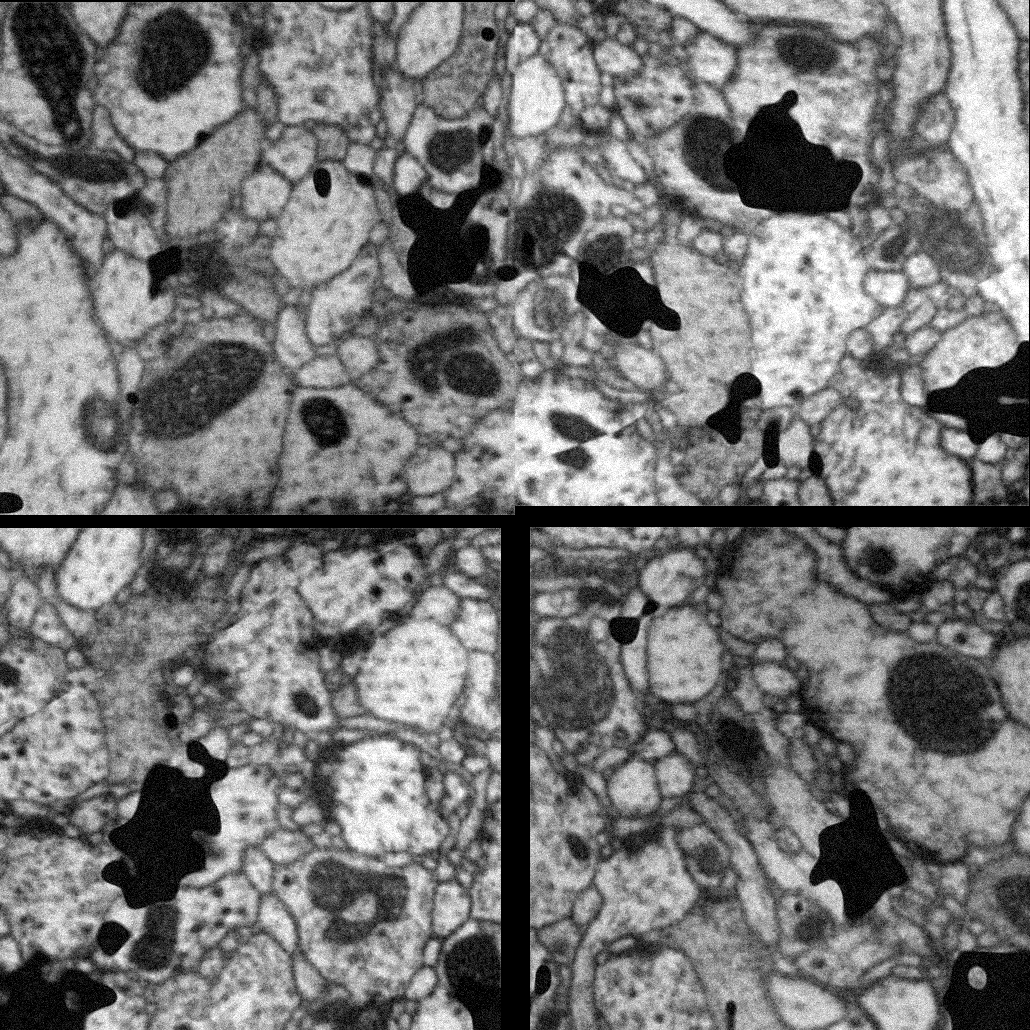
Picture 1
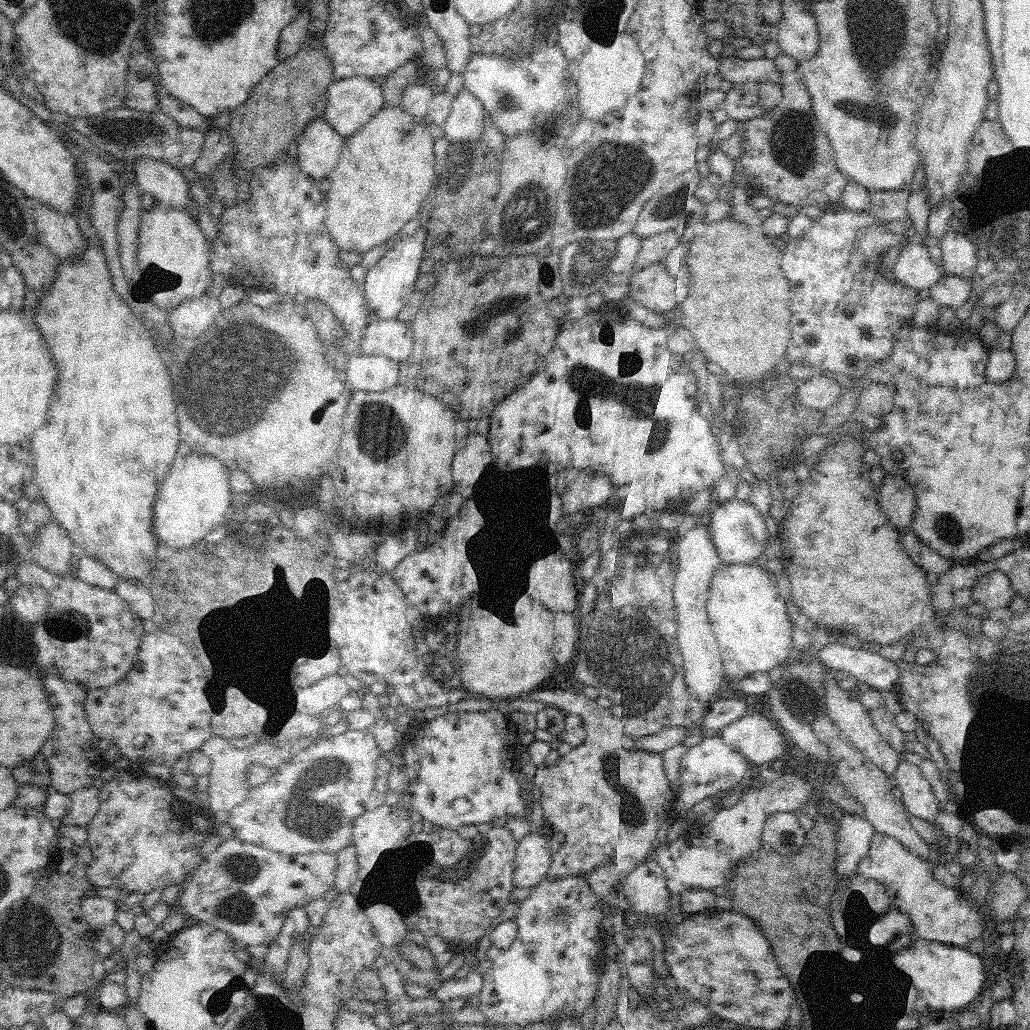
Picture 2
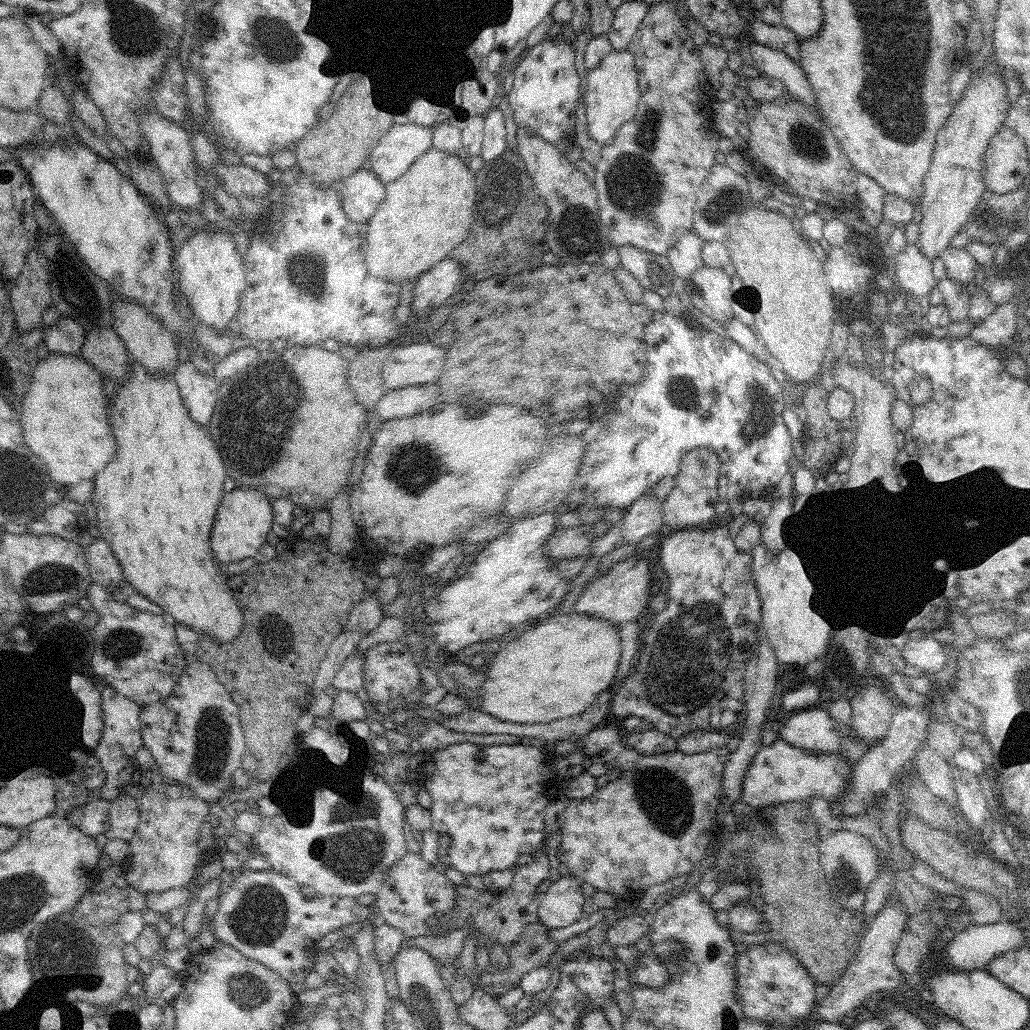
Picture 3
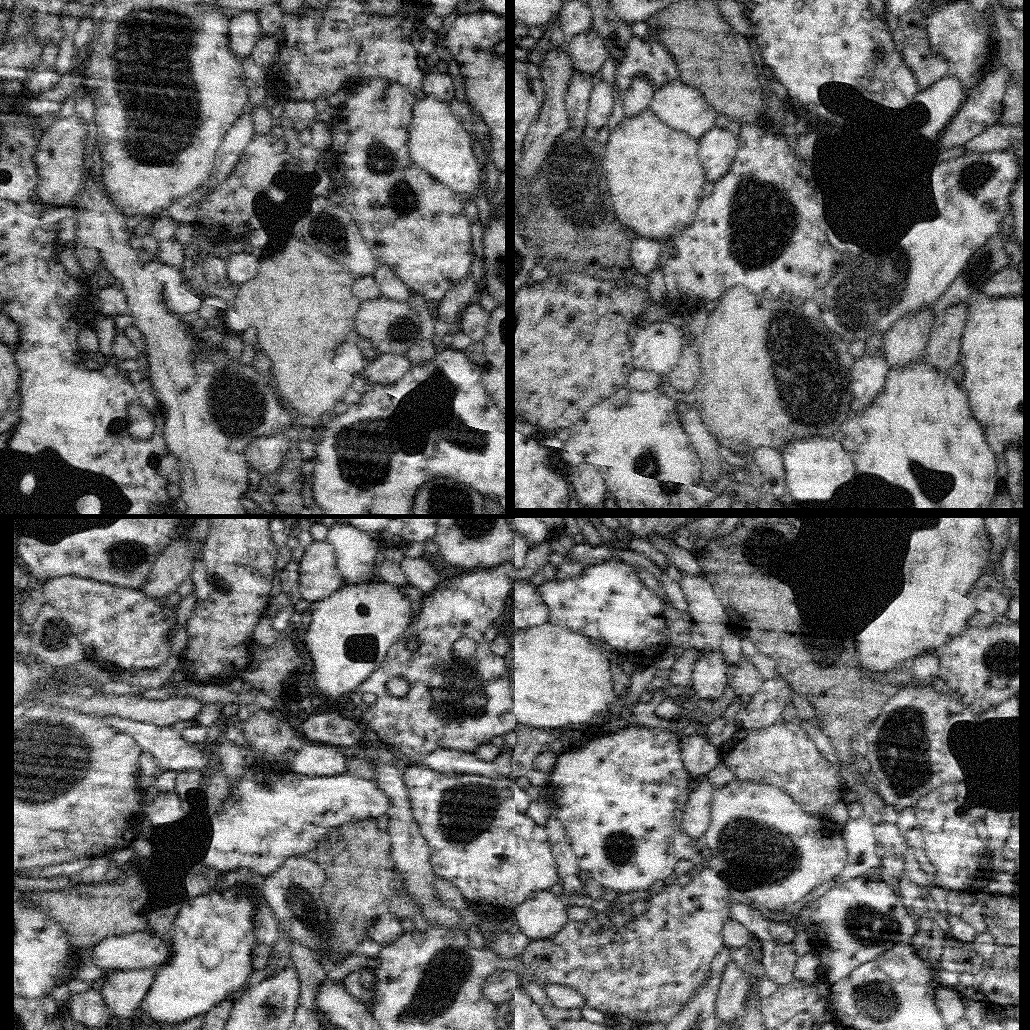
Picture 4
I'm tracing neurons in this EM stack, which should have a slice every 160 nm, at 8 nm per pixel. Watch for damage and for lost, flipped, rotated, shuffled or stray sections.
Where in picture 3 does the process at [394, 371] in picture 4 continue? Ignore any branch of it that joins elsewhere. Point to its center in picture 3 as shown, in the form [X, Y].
[744, 338]

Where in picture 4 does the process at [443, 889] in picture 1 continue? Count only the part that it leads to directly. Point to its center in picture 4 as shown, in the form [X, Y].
[540, 916]

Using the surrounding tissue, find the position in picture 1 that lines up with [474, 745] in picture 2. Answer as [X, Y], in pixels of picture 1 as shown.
[392, 771]

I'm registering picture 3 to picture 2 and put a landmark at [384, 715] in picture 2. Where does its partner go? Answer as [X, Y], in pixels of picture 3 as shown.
[400, 751]

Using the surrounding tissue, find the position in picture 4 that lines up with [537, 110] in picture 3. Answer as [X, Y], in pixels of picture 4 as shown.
[525, 119]

